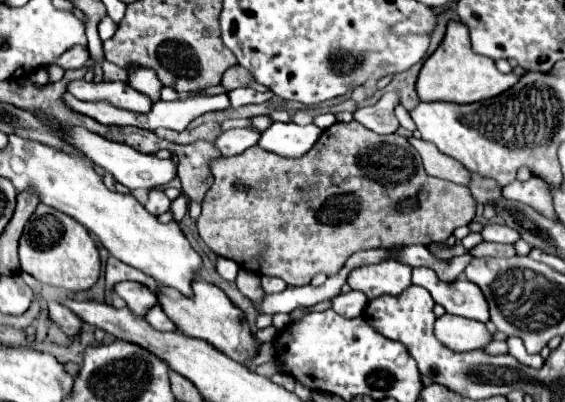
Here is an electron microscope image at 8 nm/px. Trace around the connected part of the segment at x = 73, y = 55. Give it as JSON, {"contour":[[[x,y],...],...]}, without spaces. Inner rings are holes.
{"contour":[[[74,46],[74,48],[70,48],[62,58],[56,58],[56,66],[60,66],[60,68],[64,68],[64,70],[74,70],[74,68],[82,68],[84,64],[86,64],[86,60],[88,60],[88,50],[86,48],[82,48],[82,46]]]}

